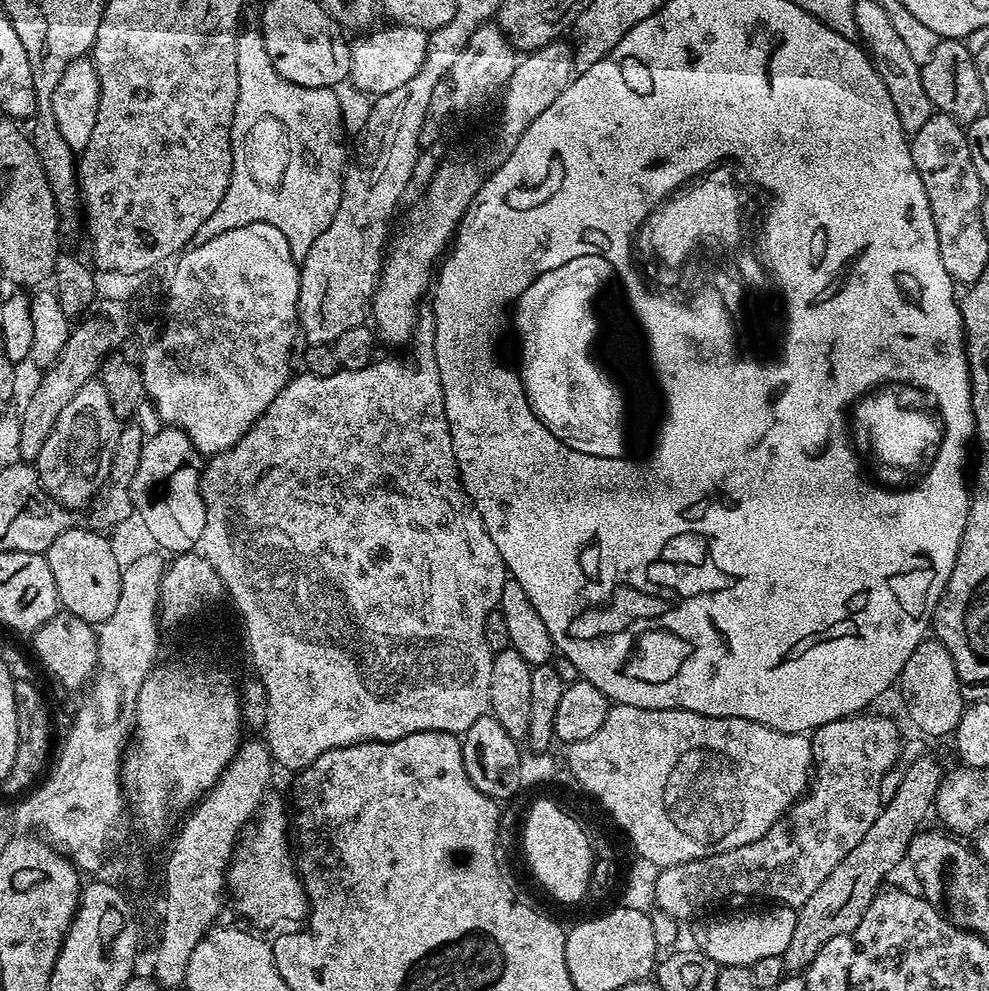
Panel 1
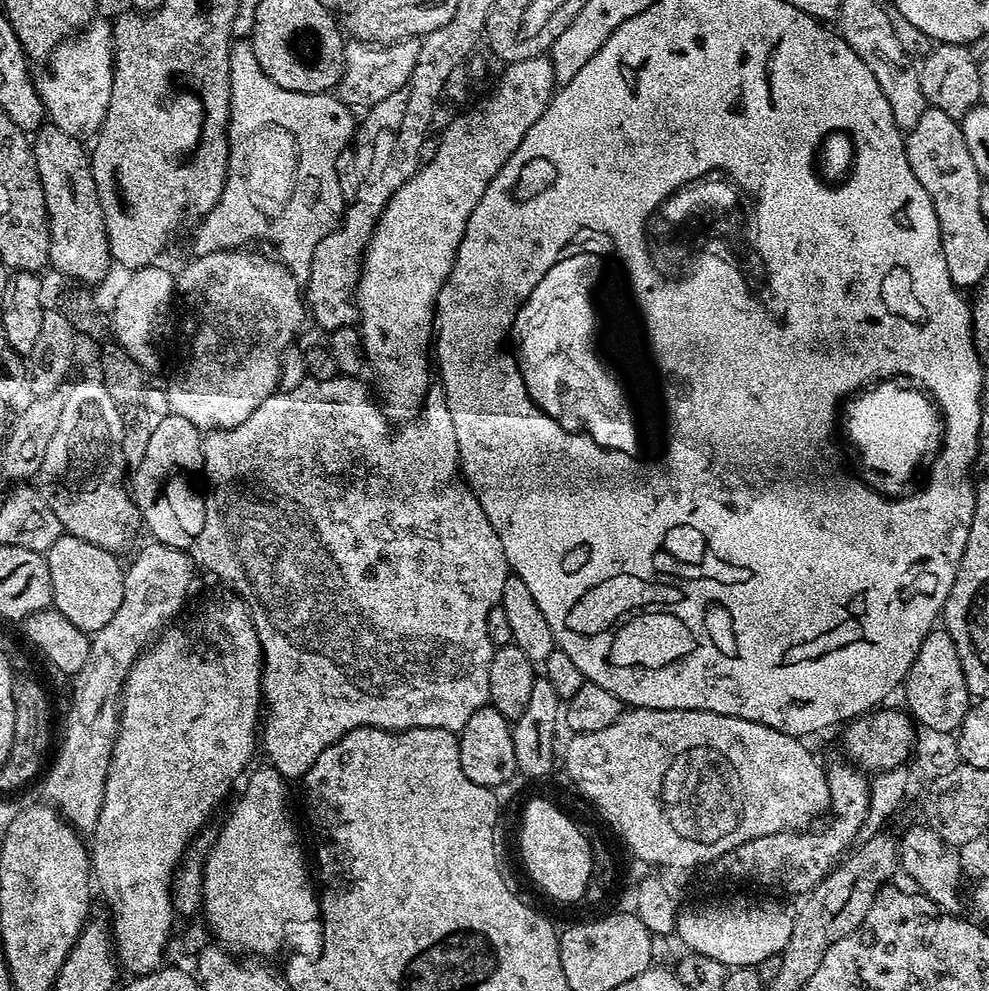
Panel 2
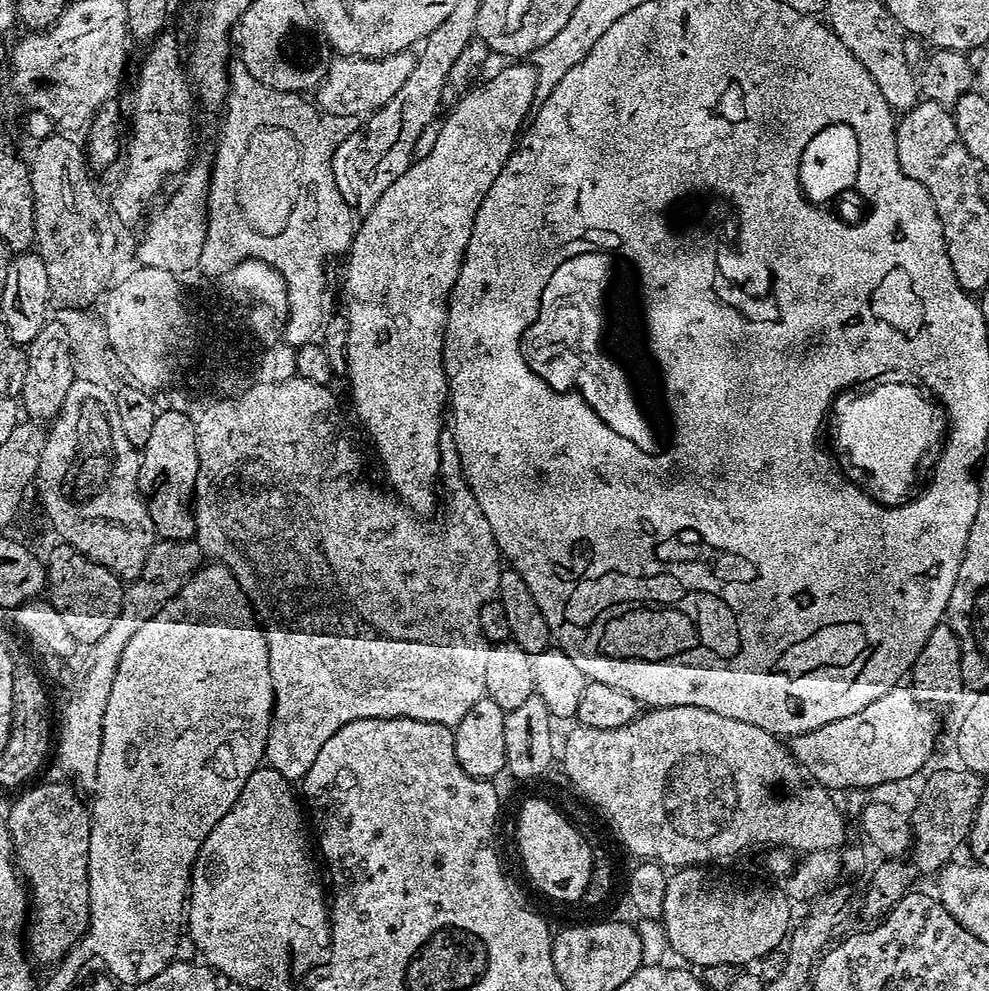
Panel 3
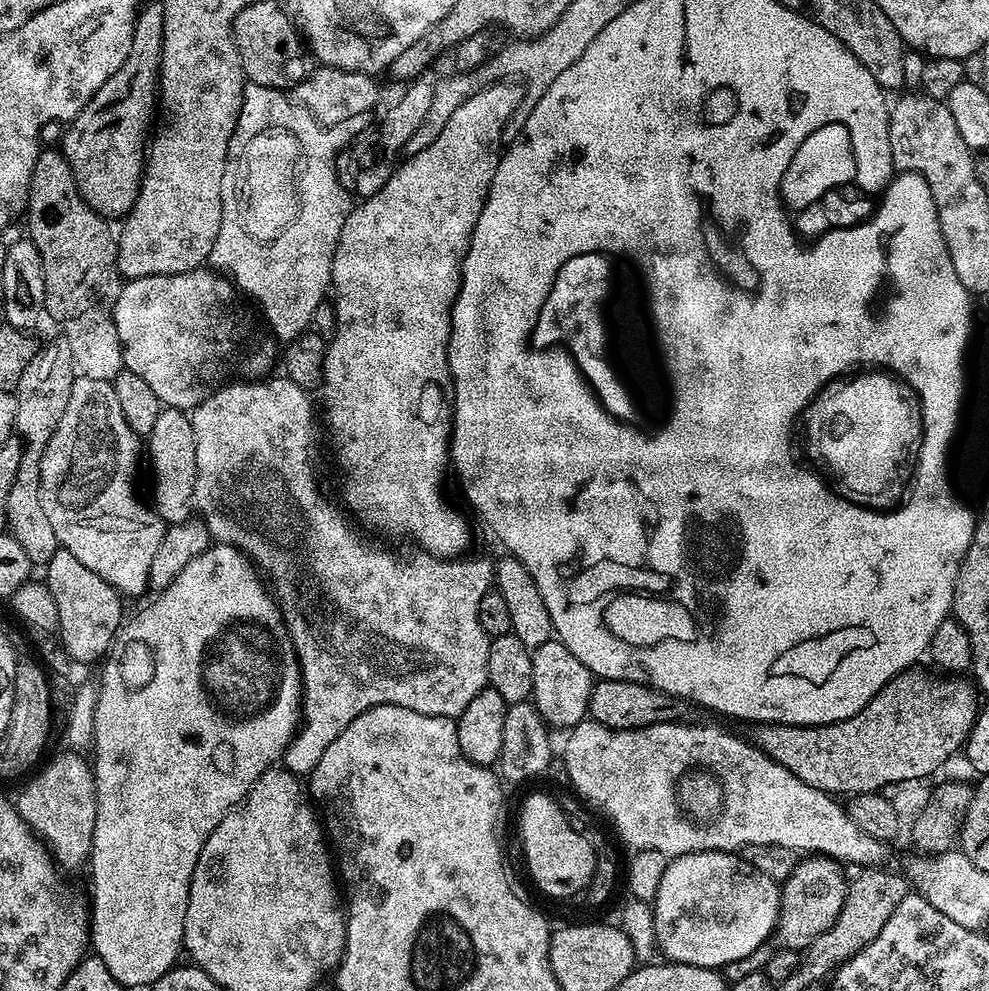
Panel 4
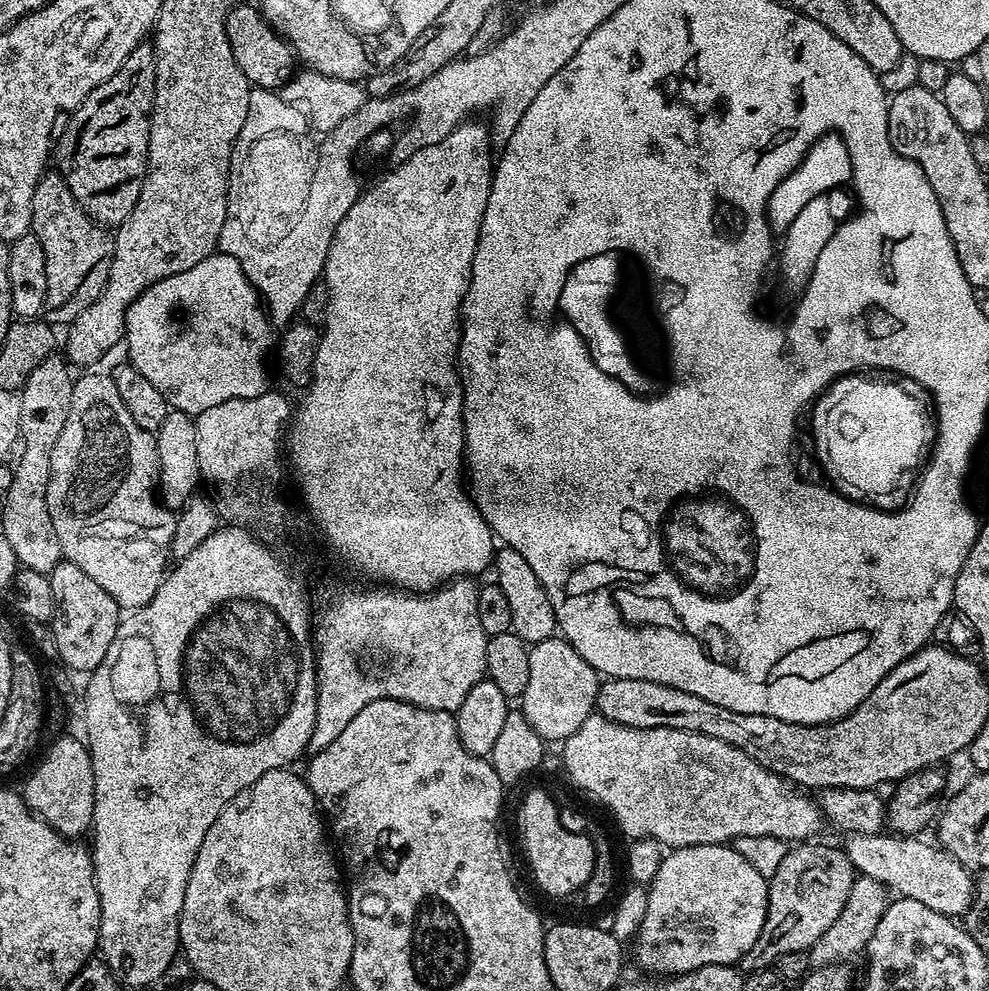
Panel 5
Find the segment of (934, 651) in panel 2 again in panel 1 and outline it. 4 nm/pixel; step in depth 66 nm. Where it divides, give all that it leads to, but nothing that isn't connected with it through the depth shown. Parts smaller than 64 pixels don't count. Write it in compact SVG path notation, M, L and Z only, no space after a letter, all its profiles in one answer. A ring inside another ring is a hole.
M926 638L910 654L910 658L906 662L900 673L898 681L898 689L902 692L902 700L906 708L906 712L911 722L924 734L934 738L951 735L955 733L958 722L961 720L961 714L966 707L966 699L962 696L964 686L961 684L960 679L957 678L957 668L954 666L953 658L946 646L940 640L935 638Z

